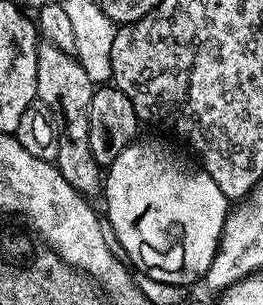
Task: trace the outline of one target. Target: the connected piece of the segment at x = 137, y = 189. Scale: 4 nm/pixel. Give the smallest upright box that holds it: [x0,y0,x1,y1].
[102,139,230,285]

